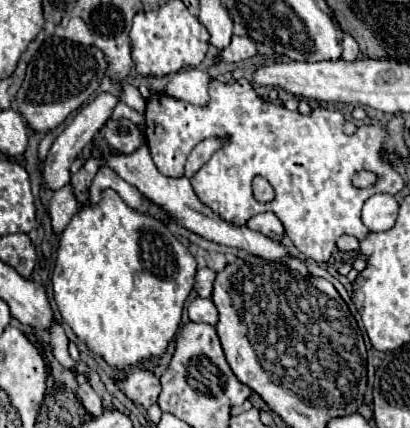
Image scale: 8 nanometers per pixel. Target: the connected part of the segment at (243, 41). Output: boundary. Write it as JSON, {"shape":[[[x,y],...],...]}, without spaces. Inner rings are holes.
{"shape":[[[232,36],[232,42],[230,46],[226,46],[222,52],[220,52],[220,60],[222,62],[242,62],[242,60],[248,60],[248,58],[254,58],[258,54],[256,50],[256,44],[248,38],[248,36]]]}

